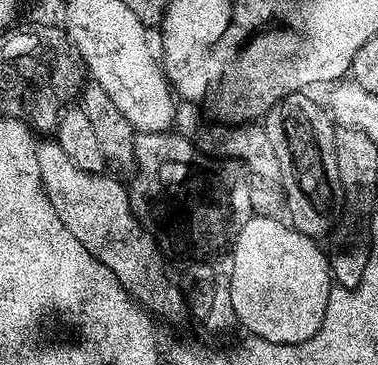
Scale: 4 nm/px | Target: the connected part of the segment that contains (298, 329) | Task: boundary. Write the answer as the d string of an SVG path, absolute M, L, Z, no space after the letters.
M254 215L233 243L233 268L229 278L229 293L240 327L249 330L256 339L272 344L301 344L313 337L324 322L333 287L332 265L328 255L317 246L318 241L303 234L282 219Z

